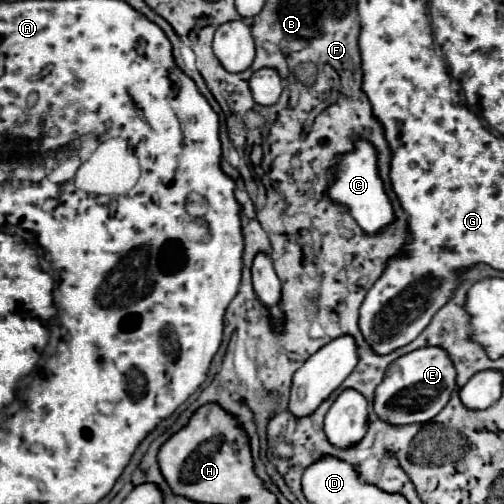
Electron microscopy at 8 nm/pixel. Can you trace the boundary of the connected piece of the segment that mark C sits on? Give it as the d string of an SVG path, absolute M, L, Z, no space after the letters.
M357 142L357 148L357 152L343 156L341 164L337 166L337 180L331 184L327 194L335 202L345 204L349 208L349 214L367 234L375 234L389 222L393 222L393 208L377 174L377 152L373 152L373 148L367 142Z

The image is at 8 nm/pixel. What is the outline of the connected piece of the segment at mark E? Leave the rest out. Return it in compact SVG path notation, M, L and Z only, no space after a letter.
M417 348L389 364L383 382L375 392L373 406L377 416L389 424L423 424L433 420L447 406L451 390L455 390L455 382L457 370L449 360L449 352L445 352L445 348Z

